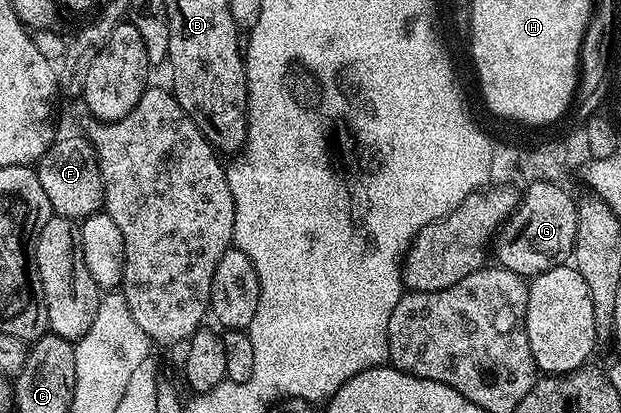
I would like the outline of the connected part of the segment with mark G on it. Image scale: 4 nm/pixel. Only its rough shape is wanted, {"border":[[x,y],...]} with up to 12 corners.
{"border":[[527,182],[492,239],[497,266],[533,277],[574,254],[577,202]]}

